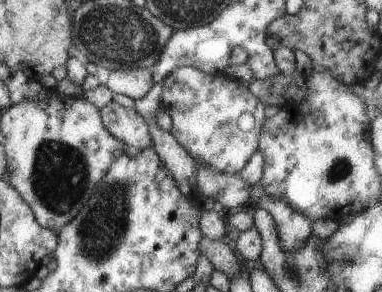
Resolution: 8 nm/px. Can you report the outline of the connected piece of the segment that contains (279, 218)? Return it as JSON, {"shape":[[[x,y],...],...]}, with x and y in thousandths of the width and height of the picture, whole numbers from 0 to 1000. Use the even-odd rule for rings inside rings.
{"shape":[[[686,671],[670,702],[678,712],[702,719],[723,774],[728,829],[743,863],[791,853],[814,808],[817,753],[801,740],[764,719],[738,678],[712,678],[712,671]]]}

